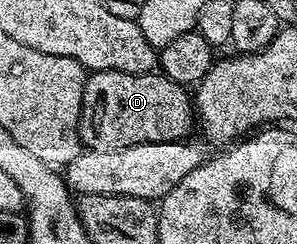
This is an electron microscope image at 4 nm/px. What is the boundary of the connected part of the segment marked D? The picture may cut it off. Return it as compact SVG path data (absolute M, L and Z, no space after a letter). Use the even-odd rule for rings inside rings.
M112 70L87 75L78 123L83 149L103 152L148 142L185 141L195 124L196 108L191 93L164 75L142 72L137 76Z

